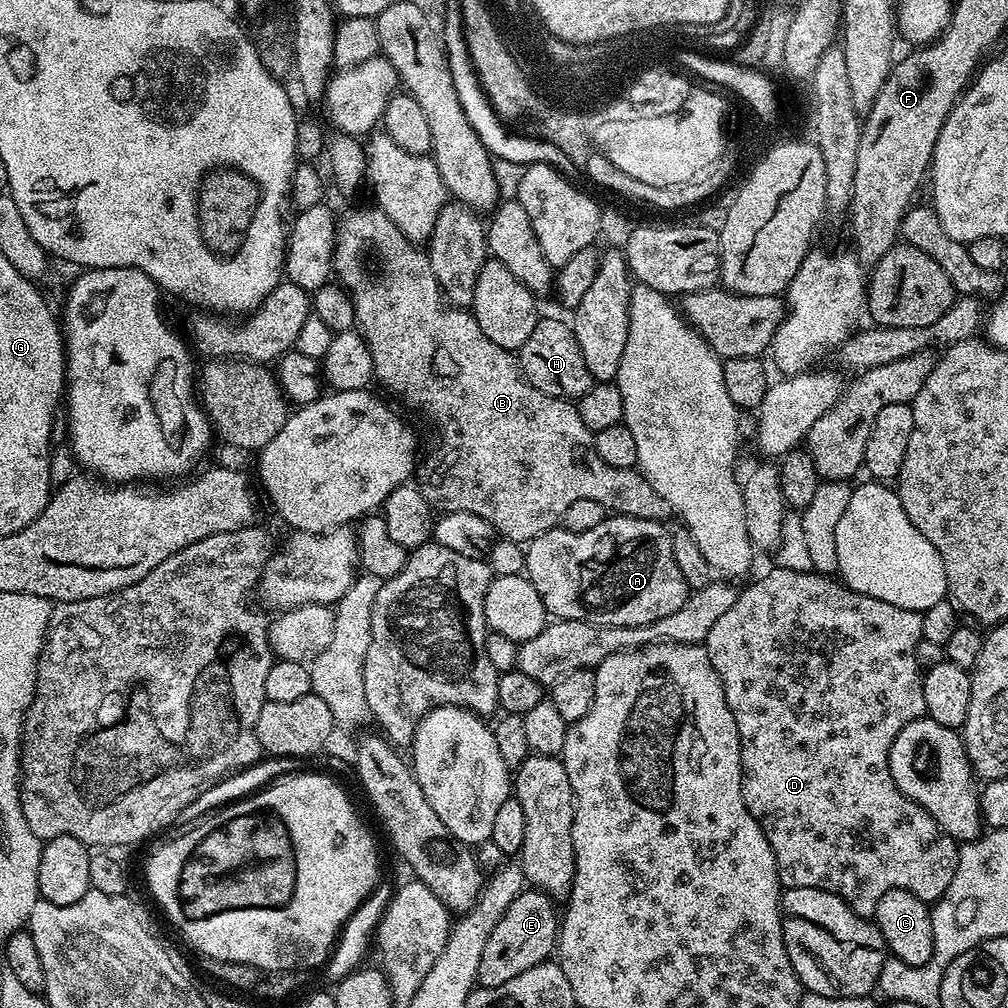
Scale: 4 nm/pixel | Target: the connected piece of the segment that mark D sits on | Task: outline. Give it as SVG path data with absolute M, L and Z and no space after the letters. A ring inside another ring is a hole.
M777 566L771 568L749 588L739 589L734 606L730 606L730 610L726 610L726 614L722 614L722 618L718 618L714 626L710 626L710 632L702 646L708 651L710 662L720 676L726 706L730 706L730 714L734 714L734 722L738 726L742 798L746 802L746 810L750 810L774 850L776 873L781 885L784 888L821 888L833 892L834 895L841 896L859 916L865 918L875 917L878 898L882 898L886 890L905 888L925 902L940 900L942 894L946 894L958 866L957 841L940 829L938 822L934 822L932 815L923 806L906 798L906 794L898 790L888 765L890 746L894 738L902 734L902 726L921 719L928 711L922 667L916 661L916 651L924 640L923 615L914 610L902 610L902 606L890 606L890 602L882 602L878 598L851 592L843 586L828 588L821 596L812 596L812 572Z

